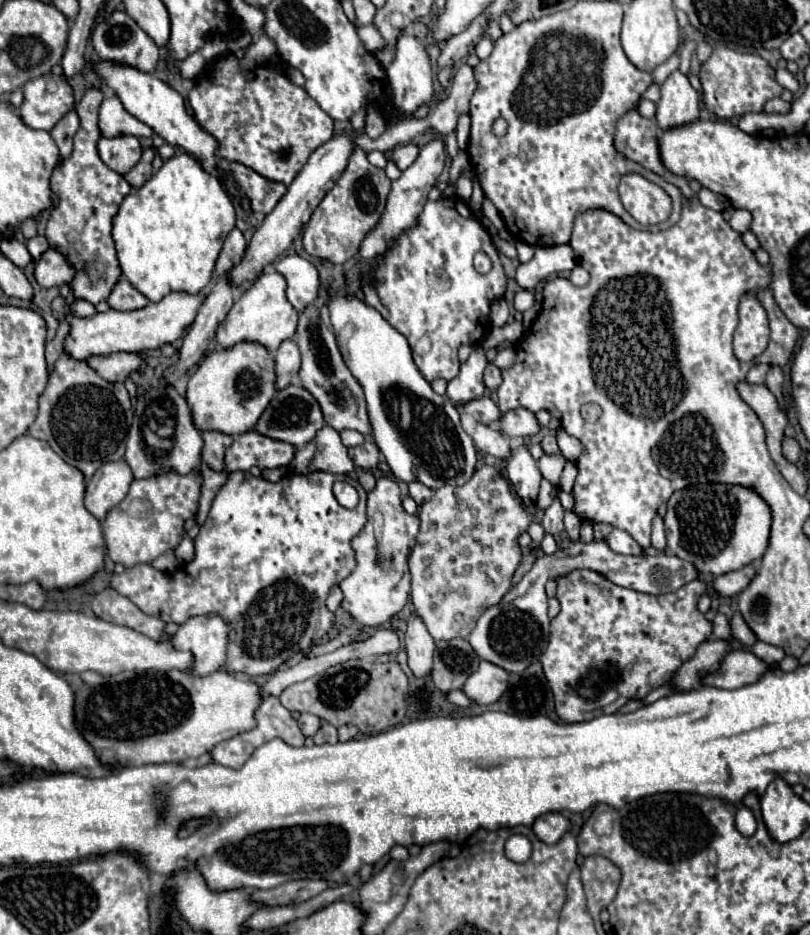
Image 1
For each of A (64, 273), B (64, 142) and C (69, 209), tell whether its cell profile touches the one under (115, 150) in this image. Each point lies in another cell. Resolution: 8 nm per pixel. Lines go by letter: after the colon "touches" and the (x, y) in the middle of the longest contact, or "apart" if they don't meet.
A: apart
B: apart
C: touches (104, 162)

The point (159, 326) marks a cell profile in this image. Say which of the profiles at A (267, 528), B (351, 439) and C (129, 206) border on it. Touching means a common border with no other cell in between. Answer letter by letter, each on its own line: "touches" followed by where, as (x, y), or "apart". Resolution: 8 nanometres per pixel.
A: apart
B: apart
C: touches (174, 292)

